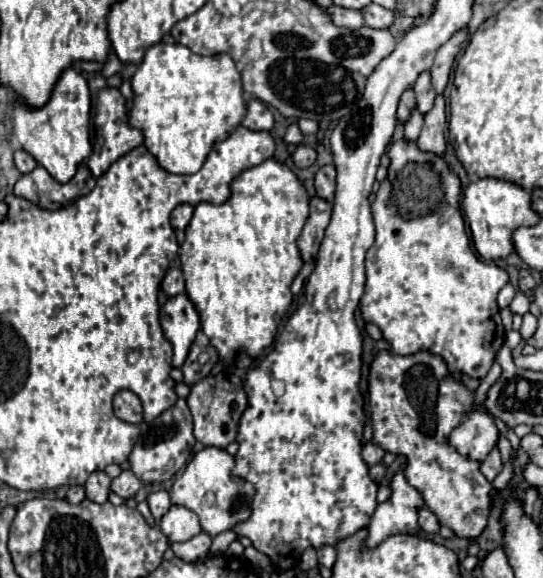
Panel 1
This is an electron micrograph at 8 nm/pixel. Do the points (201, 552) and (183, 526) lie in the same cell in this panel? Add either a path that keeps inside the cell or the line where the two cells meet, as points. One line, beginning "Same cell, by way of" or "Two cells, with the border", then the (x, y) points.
Two cells, with the border (170, 544), (184, 543), (185, 541), (189, 541), (189, 539), (196, 537), (197, 535), (199, 535), (199, 533), (204, 532)

